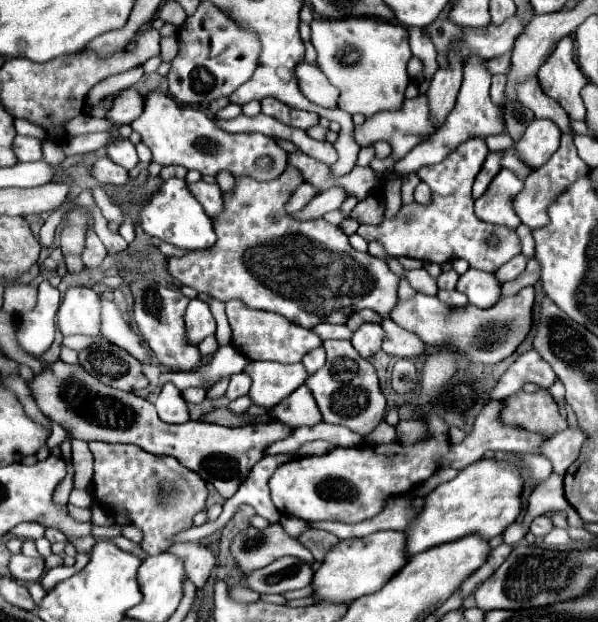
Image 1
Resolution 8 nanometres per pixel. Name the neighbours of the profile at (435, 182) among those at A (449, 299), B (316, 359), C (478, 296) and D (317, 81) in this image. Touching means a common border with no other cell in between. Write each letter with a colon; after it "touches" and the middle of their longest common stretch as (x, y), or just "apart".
A: apart
B: apart
C: touches (487, 272)
D: apart

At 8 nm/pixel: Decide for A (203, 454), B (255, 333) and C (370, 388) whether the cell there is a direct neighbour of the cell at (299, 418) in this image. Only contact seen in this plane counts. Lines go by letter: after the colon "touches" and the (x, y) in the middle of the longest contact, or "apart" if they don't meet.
A: touches (283, 422)
B: apart
C: touches (314, 400)

